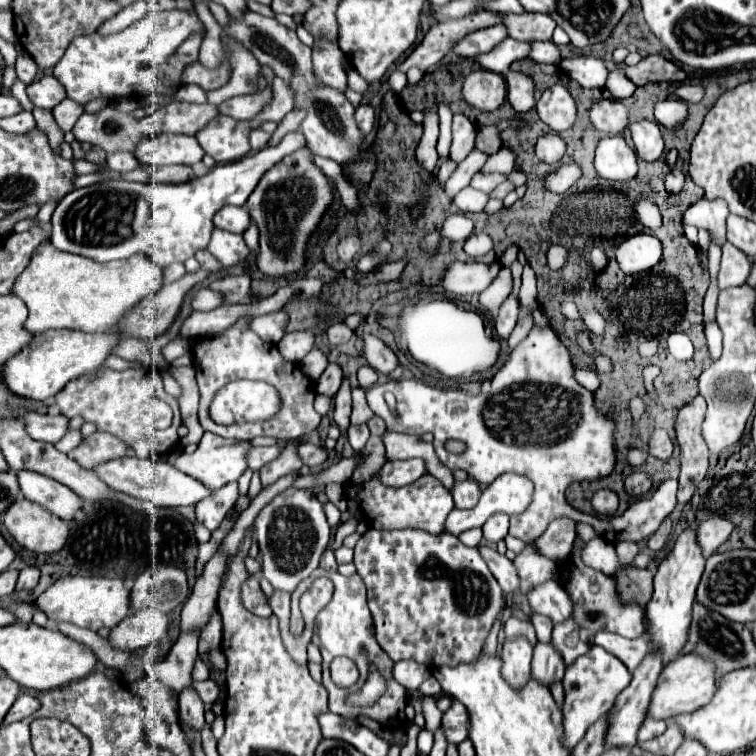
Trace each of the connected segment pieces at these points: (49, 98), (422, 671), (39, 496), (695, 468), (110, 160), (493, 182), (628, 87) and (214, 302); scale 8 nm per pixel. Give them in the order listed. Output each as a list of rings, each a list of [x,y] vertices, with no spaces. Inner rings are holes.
[[[44,76],[32,82],[26,88],[26,92],[38,108],[46,108],[46,110],[52,110],[56,104],[60,104],[66,98],[66,90],[60,86],[60,82],[54,76]]]
[[[400,660],[394,664],[394,678],[406,688],[406,690],[418,690],[424,680],[430,678],[428,666],[422,666],[414,660]]]
[[[20,470],[16,472],[16,476],[24,498],[44,506],[62,520],[74,518],[74,514],[82,508],[80,498],[70,488],[62,486],[60,482],[54,482],[52,478],[34,474],[30,470]]]
[[[696,396],[690,404],[680,408],[676,416],[676,438],[680,444],[680,492],[682,498],[692,498],[696,486],[704,480],[708,470],[708,446],[702,438],[702,418],[706,416],[706,402]]]
[[[114,152],[114,154],[108,154],[106,164],[114,172],[128,172],[138,166],[138,160],[134,158],[132,152]]]
[[[478,172],[474,178],[472,178],[472,182],[470,182],[470,186],[472,188],[476,188],[476,190],[482,190],[482,192],[492,192],[498,184],[502,184],[504,180],[508,180],[508,176],[504,176],[504,174],[498,174],[498,172],[494,172],[494,174],[484,174],[484,172]]]
[[[610,72],[608,74],[608,80],[606,80],[606,90],[616,98],[616,100],[624,100],[624,98],[630,98],[636,90],[636,86],[624,78],[620,72]]]
[[[202,288],[192,300],[194,310],[214,310],[214,308],[218,308],[222,304],[224,304],[224,294],[222,292],[214,292],[210,288]]]

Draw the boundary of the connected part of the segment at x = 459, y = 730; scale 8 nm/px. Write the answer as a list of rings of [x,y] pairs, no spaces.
[[[452,702],[452,706],[444,712],[442,730],[450,744],[460,744],[468,738],[468,714],[460,702]]]

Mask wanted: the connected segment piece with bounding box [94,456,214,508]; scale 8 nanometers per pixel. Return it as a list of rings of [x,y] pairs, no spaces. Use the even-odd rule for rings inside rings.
[[[124,456],[118,460],[110,460],[100,464],[98,468],[94,468],[94,472],[100,476],[102,482],[106,482],[110,488],[130,494],[134,498],[142,498],[148,500],[156,506],[168,506],[168,508],[176,508],[176,506],[196,506],[202,498],[208,498],[210,494],[214,494],[212,488],[204,486],[202,482],[190,478],[188,474],[182,474],[180,470],[172,468],[166,462],[154,462],[154,460],[140,460],[134,456]]]

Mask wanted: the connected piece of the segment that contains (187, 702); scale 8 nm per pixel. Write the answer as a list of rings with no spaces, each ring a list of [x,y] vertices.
[[[186,688],[182,694],[178,694],[178,718],[182,724],[186,724],[192,732],[200,732],[204,728],[204,704],[198,698],[196,690]]]

